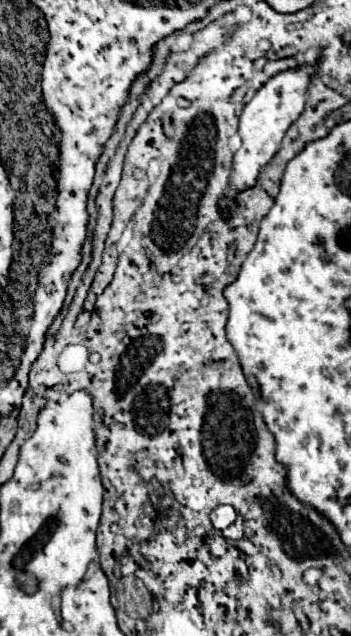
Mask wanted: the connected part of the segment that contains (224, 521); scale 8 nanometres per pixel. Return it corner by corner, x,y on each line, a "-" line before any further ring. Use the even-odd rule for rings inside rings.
216,506
216,508
210,512
210,520
212,520
214,528
218,528
218,530
228,528
236,518
237,512
232,506

